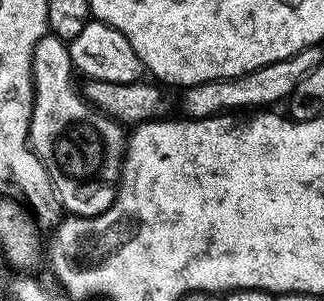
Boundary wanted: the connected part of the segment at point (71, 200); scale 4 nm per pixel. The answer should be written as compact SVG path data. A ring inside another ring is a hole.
M50 34L43 36L33 50L31 74L35 78L31 149L45 166L64 213L75 218L99 216L115 201L128 133L124 125L111 120L104 112L98 112L84 98L77 83L77 73L71 67L68 41Z

